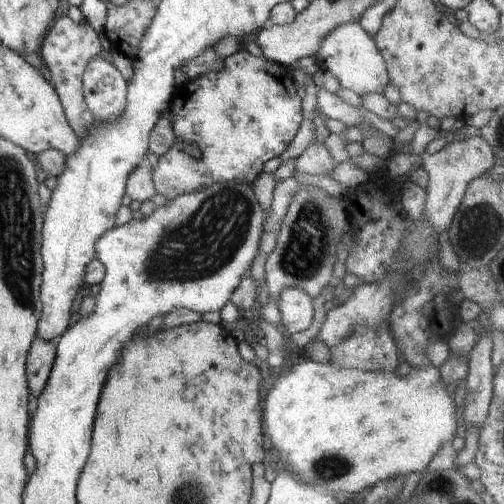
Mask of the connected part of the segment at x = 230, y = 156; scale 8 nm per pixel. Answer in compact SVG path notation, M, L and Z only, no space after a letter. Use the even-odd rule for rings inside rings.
M244 49L229 56L225 61L226 66L222 70L199 76L196 80L186 80L181 86L176 87L176 92L168 108L168 110L174 114L174 122L171 123L173 131L175 132L176 141L165 154L158 157L158 166L156 166L154 170L151 170L153 183L155 184L157 192L164 195L168 200L175 199L180 195L189 195L190 193L202 190L204 187L216 183L237 181L240 182L240 184L243 182L243 184L251 185L254 179L263 172L262 168L264 168L264 164L271 158L278 158L289 147L289 144L294 140L296 133L299 131L301 122L303 121L301 98L298 98L299 94L294 92L294 88L286 88L286 86L284 86L284 80L288 80L289 68L276 64L276 62L272 62L264 56L256 57ZM182 143L196 144L196 146L200 148L200 152L202 152L200 159L195 159L188 154L188 152L185 152L184 149L182 149Z

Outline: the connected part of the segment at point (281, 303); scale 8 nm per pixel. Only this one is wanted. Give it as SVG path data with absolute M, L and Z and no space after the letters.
M288 287L280 291L277 305L281 314L281 328L287 337L310 328L314 311L308 293Z

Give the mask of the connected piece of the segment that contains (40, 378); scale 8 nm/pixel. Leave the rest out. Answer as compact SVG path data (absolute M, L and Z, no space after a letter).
M36 336L28 351L25 371L29 389L38 396L55 361L55 345Z

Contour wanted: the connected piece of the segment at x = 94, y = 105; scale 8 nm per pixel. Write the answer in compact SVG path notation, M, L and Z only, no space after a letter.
M108 55L90 59L81 77L84 100L96 123L116 121L127 103L127 81Z

